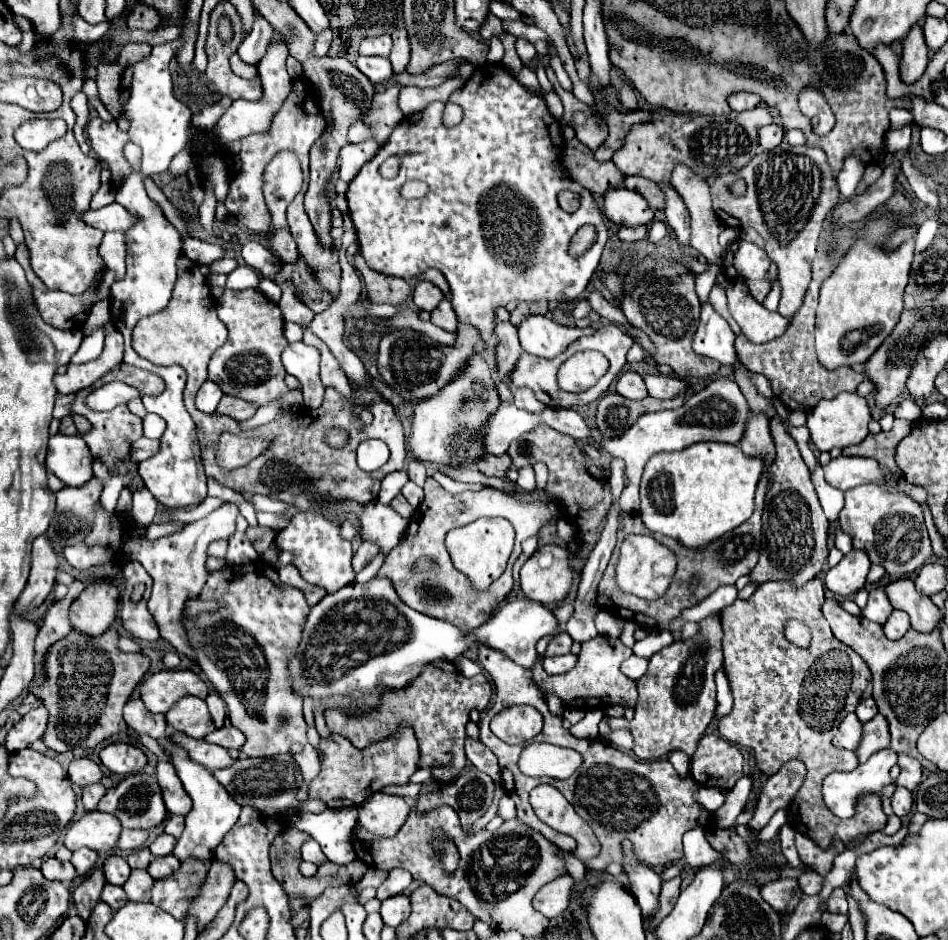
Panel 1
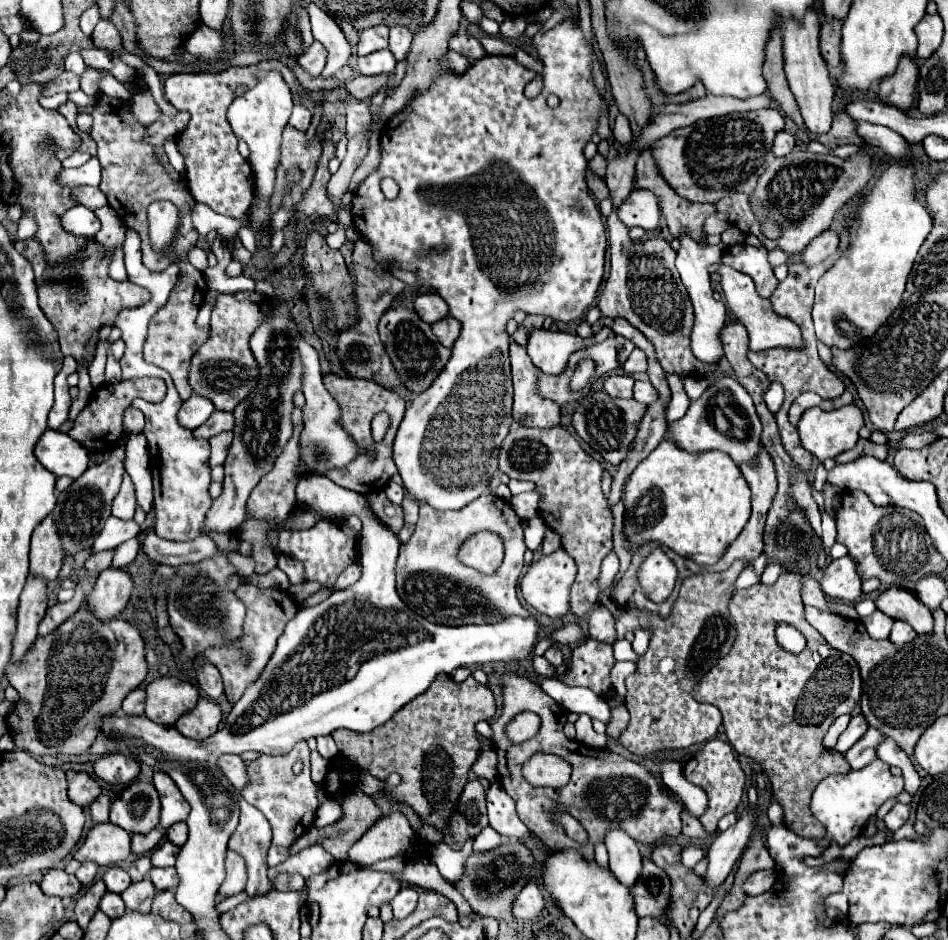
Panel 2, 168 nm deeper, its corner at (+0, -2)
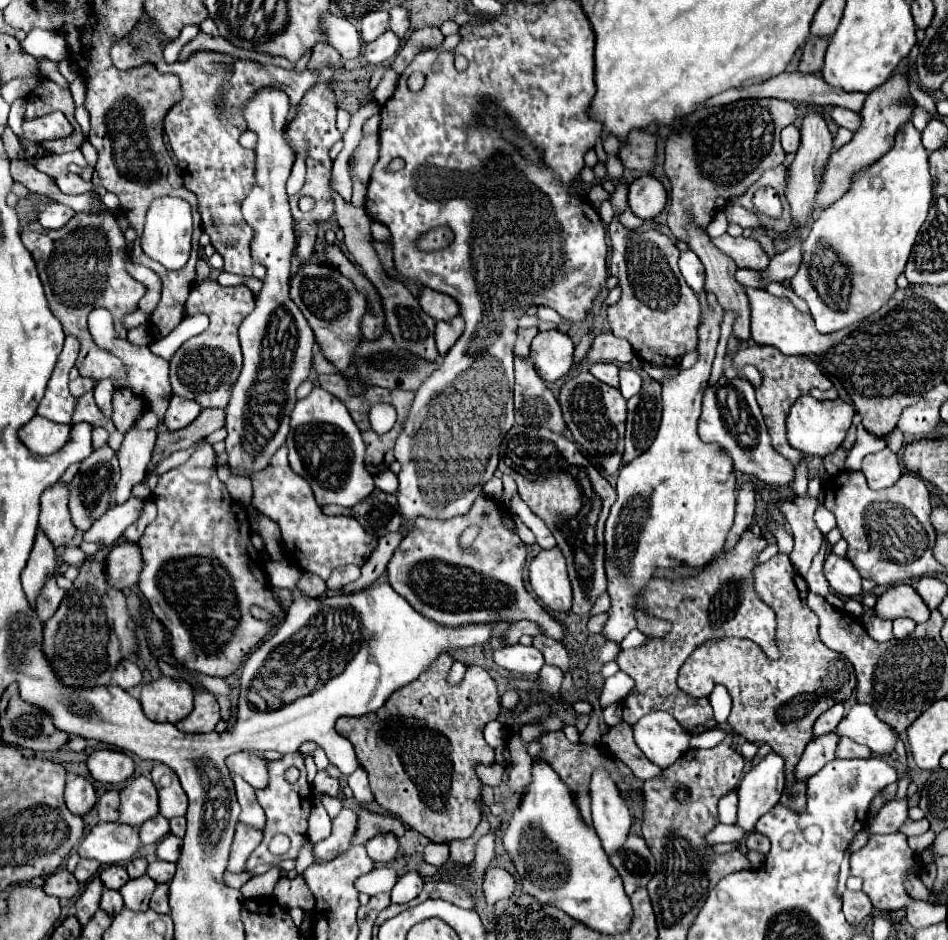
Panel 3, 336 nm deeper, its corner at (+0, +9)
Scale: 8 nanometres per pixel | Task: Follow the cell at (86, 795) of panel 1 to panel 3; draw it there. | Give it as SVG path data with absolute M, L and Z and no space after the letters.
M116 789L106 791L96 803L100 821L118 821L118 803L120 803L118 801L118 791Z

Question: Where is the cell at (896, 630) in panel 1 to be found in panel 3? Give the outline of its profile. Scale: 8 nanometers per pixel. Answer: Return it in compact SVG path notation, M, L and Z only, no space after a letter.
M894 619L894 637L904 639L914 631L916 623L912 619Z

